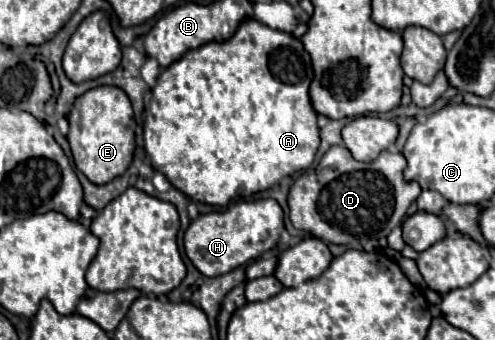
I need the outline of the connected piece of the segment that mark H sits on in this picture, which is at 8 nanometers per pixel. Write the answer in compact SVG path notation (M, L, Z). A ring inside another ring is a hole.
M274 199L236 201L222 211L198 215L184 233L184 249L188 259L196 265L200 273L204 273L206 277L216 277L270 251L276 245L282 227L284 227L284 213L278 201Z

